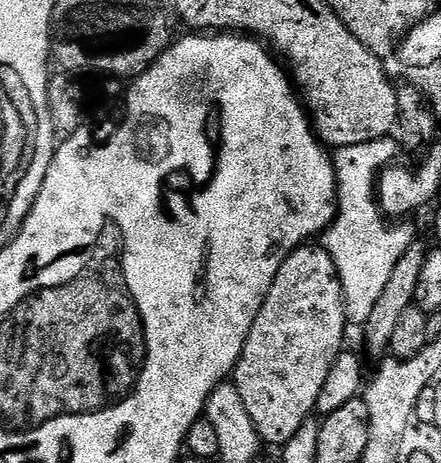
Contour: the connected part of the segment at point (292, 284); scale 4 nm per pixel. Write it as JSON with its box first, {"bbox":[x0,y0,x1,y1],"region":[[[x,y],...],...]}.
{"bbox":[234,242,344,445],"region":[[[309,242],[302,248],[294,249],[282,262],[266,298],[262,302],[262,310],[258,310],[258,318],[254,318],[254,326],[250,326],[250,334],[246,338],[246,346],[236,364],[234,383],[238,394],[242,394],[242,403],[246,406],[246,414],[250,414],[250,422],[254,424],[261,441],[265,445],[286,445],[298,428],[316,412],[318,393],[330,374],[330,366],[339,358],[344,348],[344,295],[338,278],[338,270],[334,266],[334,258],[323,246]]]}

